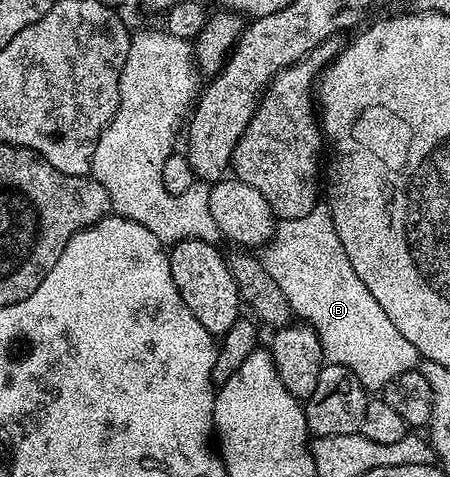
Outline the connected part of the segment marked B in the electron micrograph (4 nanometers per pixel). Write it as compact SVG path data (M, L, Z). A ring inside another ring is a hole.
M317 202L306 217L279 220L258 258L290 301L293 316L318 333L325 360L350 369L364 388L383 389L394 377L417 366L414 345L398 333L394 321L382 313L382 305L362 285L362 277L354 273L350 257L338 241L338 229L334 229L327 202Z

